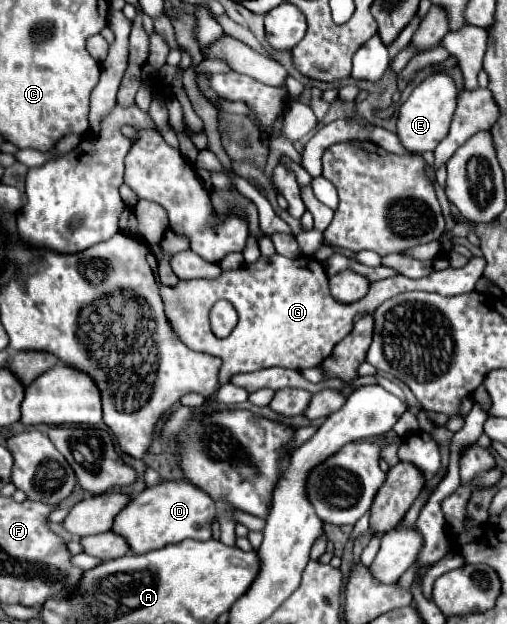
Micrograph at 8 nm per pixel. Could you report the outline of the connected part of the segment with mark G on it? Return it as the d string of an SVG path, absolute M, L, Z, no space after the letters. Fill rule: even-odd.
M276 253L272 257L260 257L256 263L248 263L240 269L222 271L222 275L216 279L188 279L178 281L174 287L160 285L160 297L164 301L166 319L170 321L170 327L178 339L194 351L210 353L222 359L218 385L224 385L236 373L248 373L266 367L284 367L294 371L318 367L332 353L334 345L352 331L354 315L358 311L372 313L382 301L404 291L428 291L444 297L470 293L476 289L484 267L484 257L472 257L460 269L448 267L422 279L394 275L372 283L364 299L352 305L344 305L332 299L328 291L328 275L314 257L286 259ZM218 299L234 303L240 317L236 329L226 339L218 339L210 331L208 313Z

